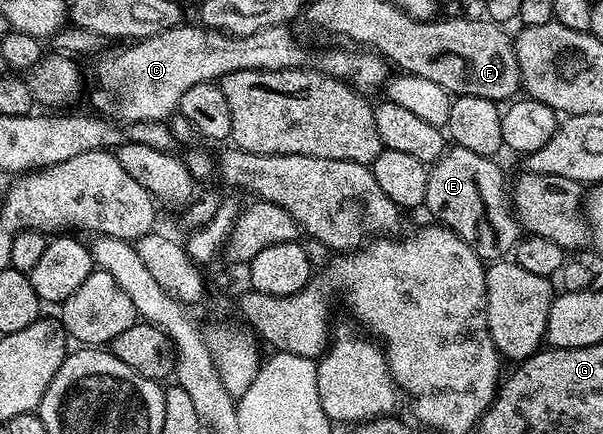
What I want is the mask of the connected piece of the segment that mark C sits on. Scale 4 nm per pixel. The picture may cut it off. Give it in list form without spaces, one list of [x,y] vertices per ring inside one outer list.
[[[180,24],[175,27],[171,27],[169,30],[165,30],[163,33],[150,38],[142,38],[134,41],[132,44],[117,44],[112,48],[106,49],[104,53],[96,59],[97,62],[97,82],[101,85],[101,90],[105,94],[110,94],[113,97],[113,102],[117,105],[117,110],[123,116],[125,122],[150,122],[152,120],[165,120],[170,116],[168,114],[176,115],[178,113],[181,101],[183,100],[183,92],[187,92],[187,88],[195,88],[195,84],[200,82],[217,82],[220,79],[227,77],[231,72],[237,72],[239,70],[295,70],[306,65],[305,62],[305,50],[297,43],[295,35],[289,31],[288,25],[269,26],[263,28],[259,32],[251,32],[247,36],[234,36],[226,34],[220,30],[211,30],[204,25],[196,24],[197,26],[187,26],[187,24]]]

